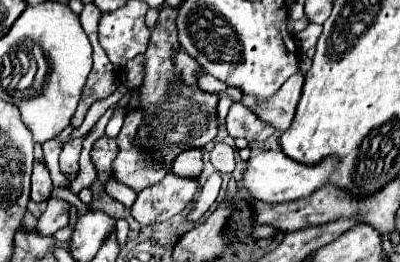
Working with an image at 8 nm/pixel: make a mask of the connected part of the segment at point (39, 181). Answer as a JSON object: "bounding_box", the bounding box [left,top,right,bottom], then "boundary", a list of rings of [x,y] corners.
{"bounding_box":[31,163,53,203],"boundary":[[[35,163],[33,175],[31,175],[31,201],[35,203],[47,201],[51,197],[51,191],[53,191],[53,185],[51,185],[49,169],[41,163]]]}

